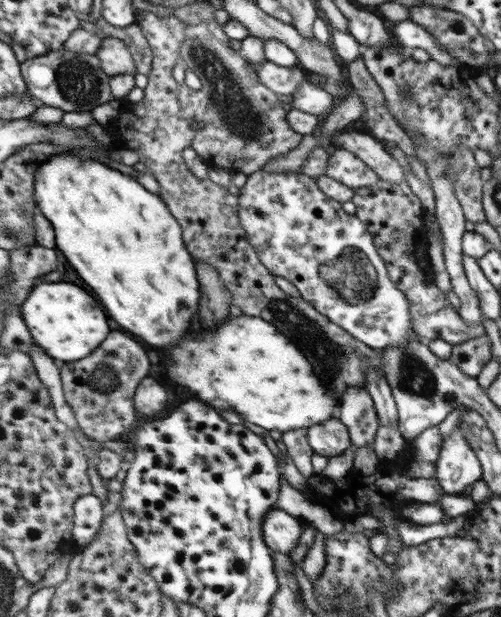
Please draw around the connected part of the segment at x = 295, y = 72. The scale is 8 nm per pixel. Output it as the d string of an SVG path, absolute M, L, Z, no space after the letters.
M267 60L254 67L263 84L278 95L293 95L307 77L299 67L280 67Z

